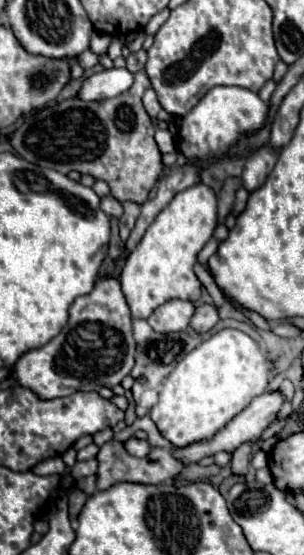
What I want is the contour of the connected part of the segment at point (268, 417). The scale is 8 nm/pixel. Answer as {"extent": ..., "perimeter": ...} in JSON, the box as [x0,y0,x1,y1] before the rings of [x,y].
{"extent":[174,389,286,463],"perimeter":[[[276,389],[276,391],[264,391],[264,393],[262,393],[260,397],[256,397],[236,419],[232,419],[222,431],[218,431],[210,441],[192,443],[192,445],[182,447],[182,449],[176,449],[176,447],[174,447],[174,457],[186,459],[186,461],[192,461],[192,463],[198,463],[198,461],[200,461],[202,457],[206,457],[206,455],[214,455],[214,453],[218,453],[218,451],[228,451],[228,453],[232,453],[240,443],[260,439],[262,431],[274,421],[276,413],[278,413],[280,407],[284,405],[284,401],[286,401],[286,397],[282,395],[282,391],[278,391],[278,389]]]}

